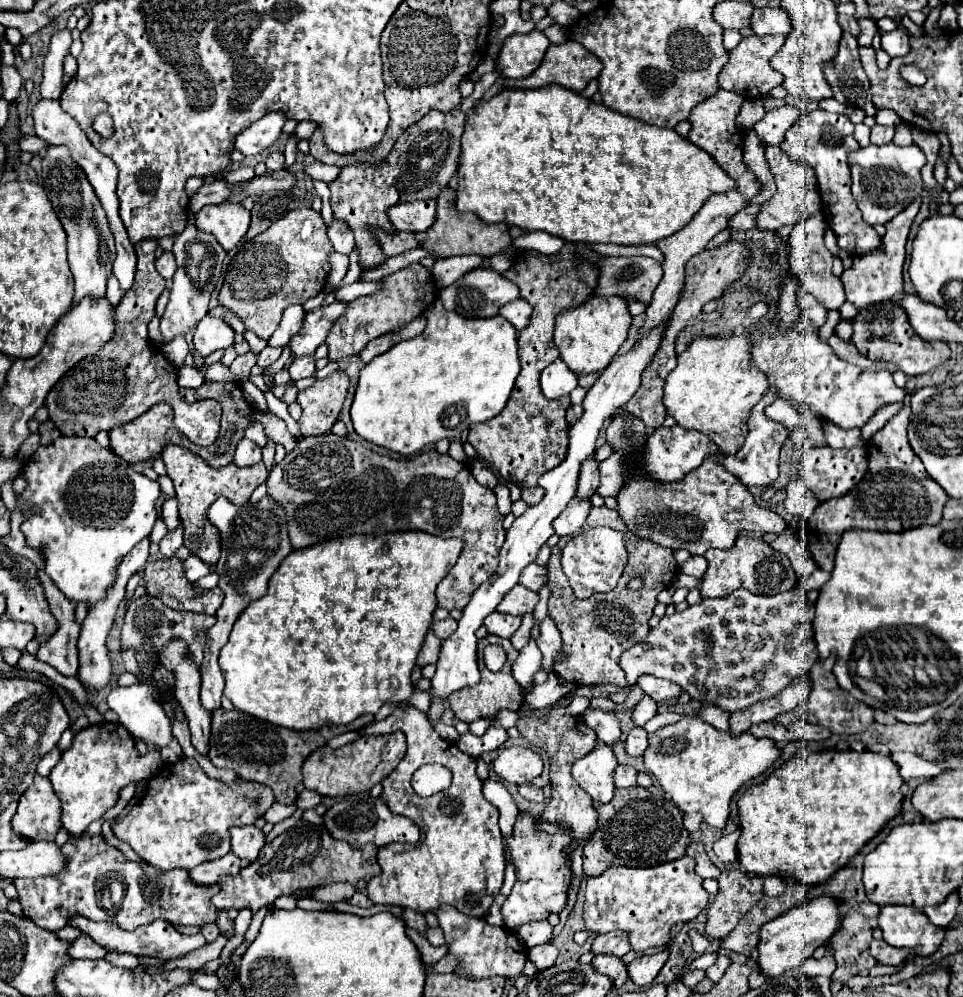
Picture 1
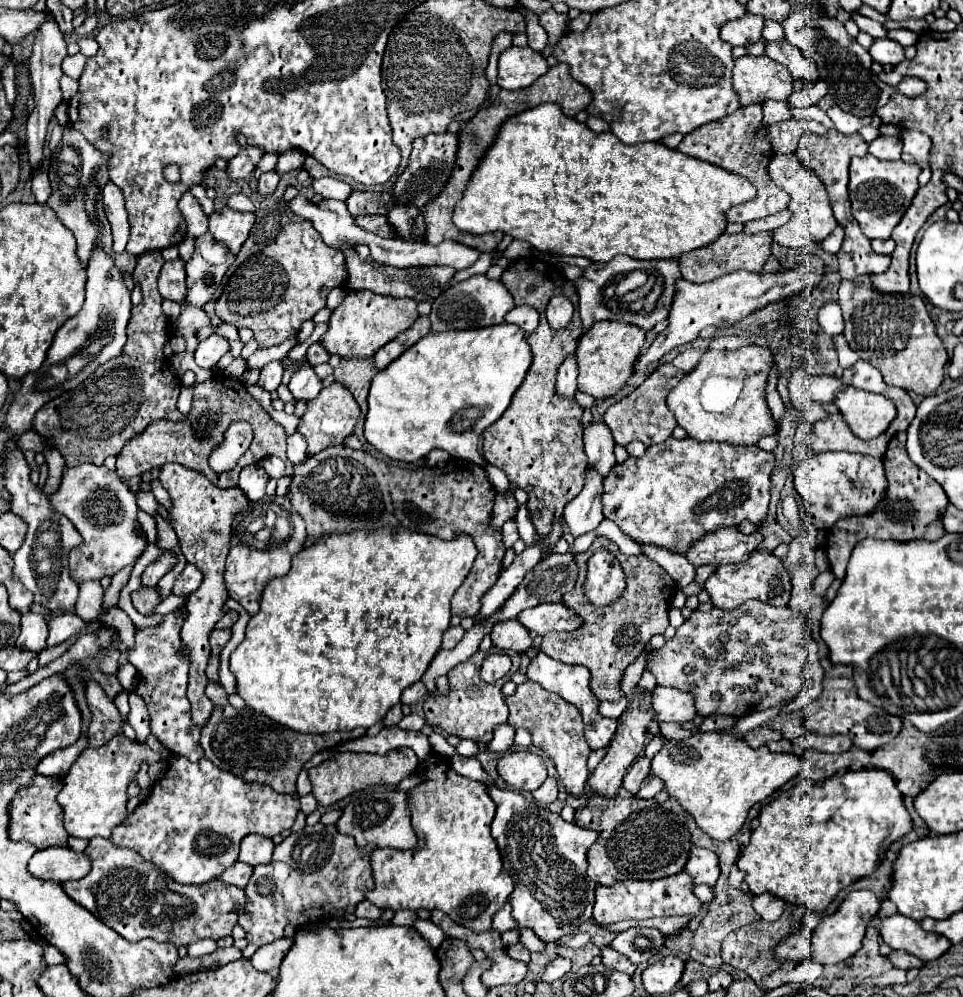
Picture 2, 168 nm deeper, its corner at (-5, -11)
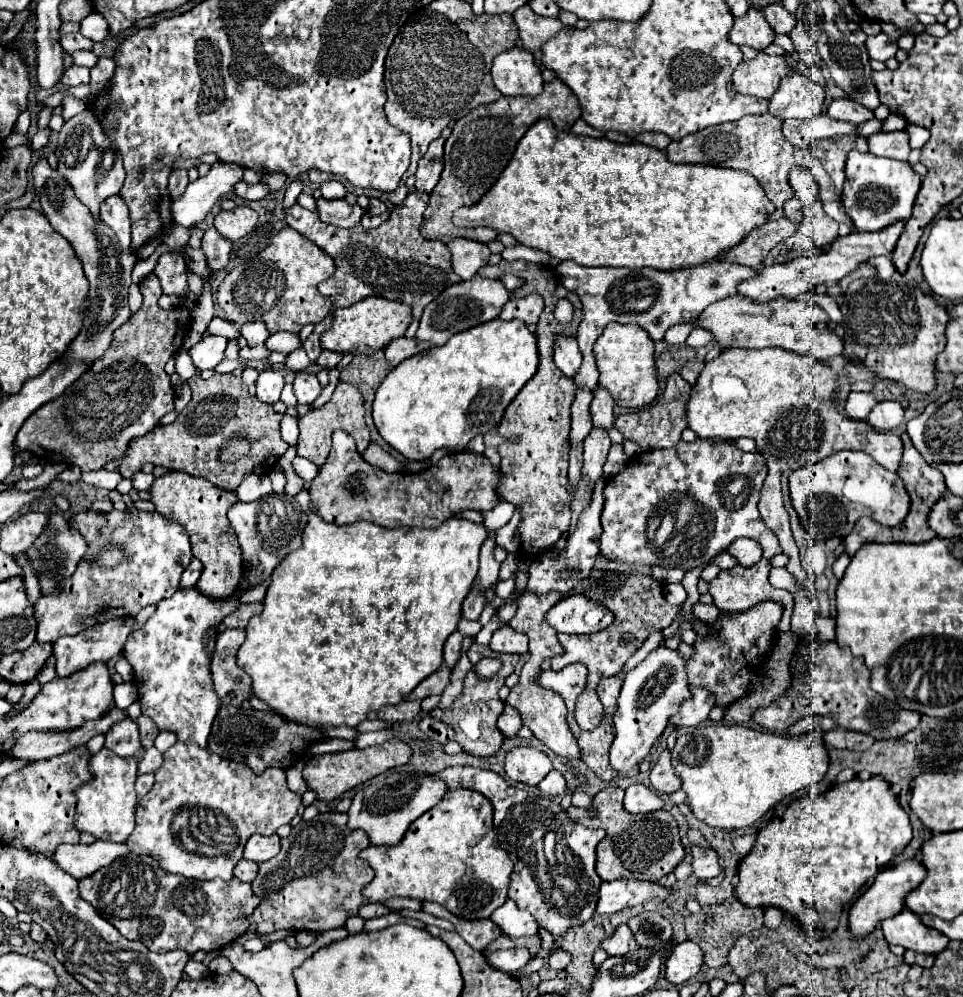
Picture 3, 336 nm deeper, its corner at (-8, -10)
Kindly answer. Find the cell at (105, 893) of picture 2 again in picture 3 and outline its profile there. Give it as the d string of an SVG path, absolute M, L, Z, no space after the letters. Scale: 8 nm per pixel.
M124 856L100 868L78 882L80 896L90 902L98 914L108 920L124 938L144 942L152 952L184 950L190 956L198 950L214 950L226 946L248 930L246 916L254 912L260 898L254 896L250 884L236 878L230 882L200 882L164 872L152 856Z

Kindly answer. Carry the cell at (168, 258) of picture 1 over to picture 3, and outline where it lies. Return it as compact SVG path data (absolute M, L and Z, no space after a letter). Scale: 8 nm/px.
M168 252L158 258L154 274L160 278L162 292L168 296L186 296L188 292L188 272L186 262L180 252Z

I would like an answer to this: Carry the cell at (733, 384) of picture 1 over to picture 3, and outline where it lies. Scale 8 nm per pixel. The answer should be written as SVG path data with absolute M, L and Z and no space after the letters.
M728 348L706 362L686 402L688 428L700 438L736 440L748 436L756 440L768 464L758 510L766 526L778 536L782 552L790 558L786 568L798 582L808 574L800 564L798 546L790 532L790 518L782 504L782 472L814 464L838 450L864 450L878 464L894 472L902 456L902 440L898 434L878 432L868 422L846 418L836 410L832 398L838 386L836 382L838 374L834 370L808 356L798 356L780 348Z

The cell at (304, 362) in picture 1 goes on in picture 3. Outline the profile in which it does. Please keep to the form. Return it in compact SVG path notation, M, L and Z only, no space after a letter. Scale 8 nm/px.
M298 372L294 378L294 396L298 404L312 404L322 392L322 386L316 378L316 374Z

